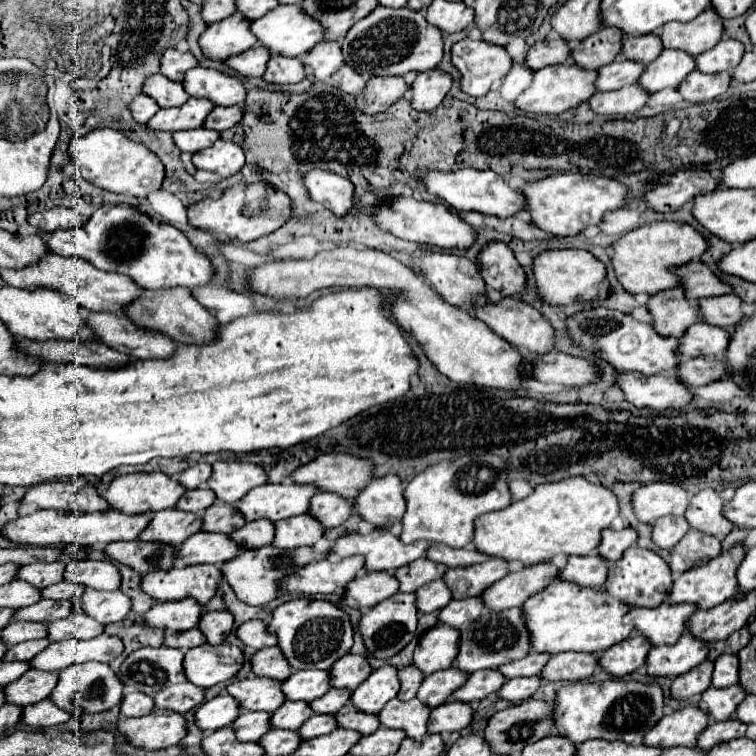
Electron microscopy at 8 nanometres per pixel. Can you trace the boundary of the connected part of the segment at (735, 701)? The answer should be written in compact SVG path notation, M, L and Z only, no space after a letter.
M731 685L725 689L709 687L701 699L707 703L707 711L715 721L727 721L735 715L739 703L747 697L747 691L743 691L743 685Z

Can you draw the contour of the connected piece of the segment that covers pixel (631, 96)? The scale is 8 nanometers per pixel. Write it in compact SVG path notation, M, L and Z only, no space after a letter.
M627 85L617 91L607 91L607 93L595 93L589 101L591 109L601 115L627 115L627 113L637 113L641 111L651 93L643 91L643 87L637 85Z

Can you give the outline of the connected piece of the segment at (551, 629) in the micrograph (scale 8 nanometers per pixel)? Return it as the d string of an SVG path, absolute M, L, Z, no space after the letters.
M555 581L541 593L533 595L525 605L525 623L531 631L531 647L539 653L561 653L561 651L583 651L601 655L607 647L629 637L633 627L623 623L623 615L631 607L601 589L579 587L577 583Z

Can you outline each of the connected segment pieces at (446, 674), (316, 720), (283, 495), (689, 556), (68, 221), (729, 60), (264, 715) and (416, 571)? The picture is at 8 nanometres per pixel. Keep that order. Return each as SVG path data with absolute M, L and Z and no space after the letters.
M455 667L443 669L443 671L435 671L431 675L425 677L423 685L419 687L417 697L427 703L429 707L437 707L443 705L447 699L451 699L453 691L459 689L459 685L463 685L469 679L467 675L459 675L459 671L455 671Z
M313 715L311 719L307 719L307 723L303 723L303 727L299 729L299 735L303 739L313 739L319 735L327 735L335 729L339 729L335 727L335 715Z
M267 483L255 487L249 495L241 499L237 507L249 521L261 517L281 521L293 515L307 513L307 505L311 503L311 497L317 491L319 491L317 487L299 483Z
M691 529L671 551L671 571L675 575L685 573L695 565L701 565L721 553L721 541L713 535Z
M53 207L47 211L39 211L29 217L29 223L39 231L55 231L55 229L75 229L83 225L83 219L75 209L69 207Z
M737 39L719 41L711 51L697 55L695 63L697 69L703 73L717 73L717 71L731 71L739 65L739 59L745 55L745 47Z
M241 711L231 725L239 741L259 741L271 729L271 713L267 711Z
M421 557L421 559L417 559L415 563L409 563L409 565L405 565L405 567L399 567L399 569L395 571L395 577L397 577L399 583L401 583L399 591L403 591L403 593L413 593L413 591L417 591L419 587L423 587L425 583L443 577L445 571L447 571L447 567L443 567L443 565L439 565L439 563L433 563L433 561L427 559L427 557Z

